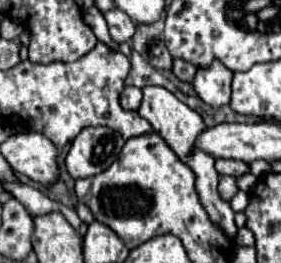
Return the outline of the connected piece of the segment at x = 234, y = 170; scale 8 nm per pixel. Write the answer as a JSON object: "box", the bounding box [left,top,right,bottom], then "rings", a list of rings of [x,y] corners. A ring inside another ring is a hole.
{"box":[215,158,249,178],"rings":[[[217,158],[215,168],[217,168],[219,174],[229,174],[229,176],[235,176],[235,178],[239,178],[239,176],[249,172],[249,166],[245,162],[241,162],[241,160],[223,160],[223,158]]]}

